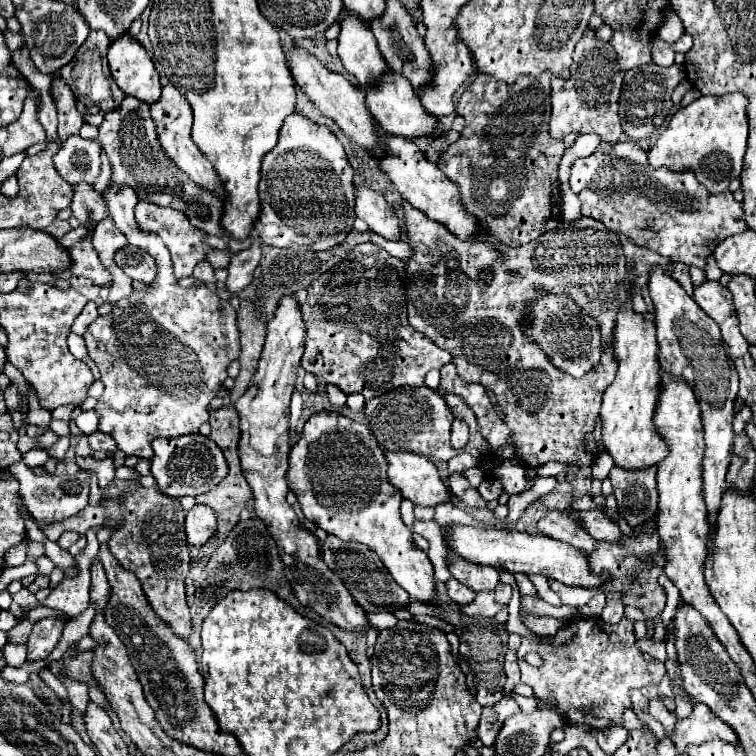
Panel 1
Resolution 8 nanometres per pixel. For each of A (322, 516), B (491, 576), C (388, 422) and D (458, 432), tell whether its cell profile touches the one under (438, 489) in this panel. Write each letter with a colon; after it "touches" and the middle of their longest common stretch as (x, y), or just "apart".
A: touches (389, 479)
B: apart
C: touches (410, 452)
D: apart

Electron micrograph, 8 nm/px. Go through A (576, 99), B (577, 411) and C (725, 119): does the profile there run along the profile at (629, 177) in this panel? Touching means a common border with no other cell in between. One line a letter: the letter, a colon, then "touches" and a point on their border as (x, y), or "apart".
A: touches (611, 143)
B: touches (601, 223)
C: touches (671, 168)

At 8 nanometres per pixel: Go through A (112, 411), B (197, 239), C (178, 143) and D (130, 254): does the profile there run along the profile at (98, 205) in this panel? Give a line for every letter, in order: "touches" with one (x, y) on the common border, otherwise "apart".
A: touches (106, 205)
B: apart
C: apart
D: apart

